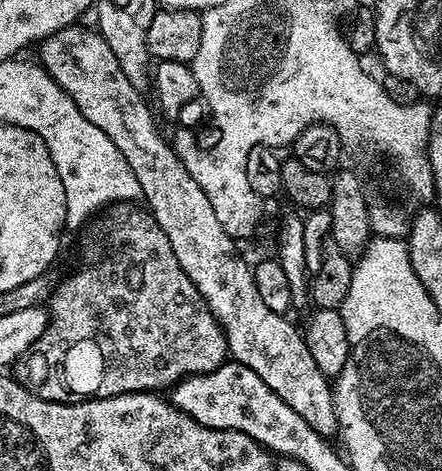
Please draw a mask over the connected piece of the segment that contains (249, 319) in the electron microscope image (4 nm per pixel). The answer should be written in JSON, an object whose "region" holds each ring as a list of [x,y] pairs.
{"region":[[[82,25],[65,27],[60,29],[54,35],[49,35],[47,39],[43,39],[40,44],[42,50],[41,66],[46,68],[47,75],[60,84],[64,89],[64,93],[68,93],[68,97],[72,97],[72,101],[80,109],[80,113],[84,113],[84,117],[88,117],[88,121],[92,121],[92,125],[96,125],[96,129],[100,129],[108,137],[108,141],[112,141],[112,145],[116,145],[116,149],[120,149],[120,153],[124,157],[124,161],[128,161],[128,169],[132,169],[132,173],[136,173],[136,181],[140,181],[140,189],[142,190],[141,198],[146,199],[145,206],[148,208],[155,221],[160,225],[160,229],[164,229],[164,237],[168,237],[168,245],[172,245],[172,253],[176,253],[176,261],[180,261],[180,269],[184,269],[184,273],[188,273],[188,277],[192,281],[192,285],[196,285],[196,289],[204,297],[204,301],[208,305],[208,309],[218,318],[218,324],[221,325],[222,331],[226,335],[226,349],[232,356],[233,362],[243,363],[248,369],[252,369],[252,373],[256,373],[260,377],[260,381],[264,381],[264,385],[268,385],[268,389],[272,389],[281,397],[288,405],[292,405],[292,409],[296,409],[296,413],[300,413],[300,417],[304,417],[304,421],[308,421],[308,425],[312,425],[312,429],[316,429],[316,433],[320,433],[324,437],[330,437],[339,430],[338,418],[336,417],[336,409],[334,408],[334,392],[332,383],[328,376],[323,373],[318,364],[318,360],[312,357],[312,353],[306,344],[305,334],[296,324],[290,320],[290,317],[276,313],[272,309],[268,309],[268,305],[264,305],[264,300],[260,297],[260,289],[256,289],[256,281],[251,264],[242,260],[242,255],[238,252],[239,245],[236,239],[225,231],[223,225],[220,225],[219,218],[216,217],[212,204],[205,196],[204,189],[193,180],[189,175],[188,169],[181,163],[180,157],[174,151],[173,146],[169,142],[162,140],[162,135],[158,132],[158,127],[154,124],[154,115],[150,112],[150,107],[146,104],[146,95],[141,91],[137,91],[132,85],[132,81],[128,81],[128,77],[124,77],[124,69],[120,69],[120,61],[116,61],[116,53],[112,53],[112,49],[108,49],[108,41],[104,41],[104,37],[97,30],[85,31]]]}

